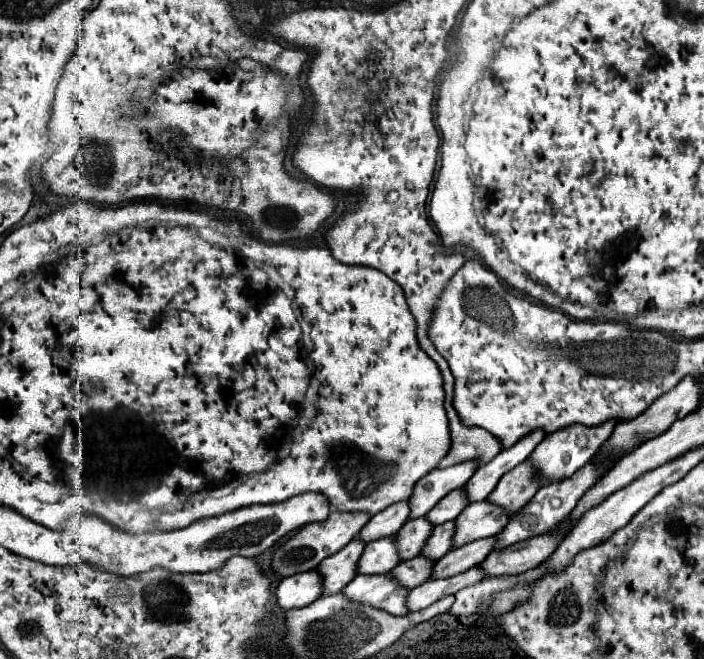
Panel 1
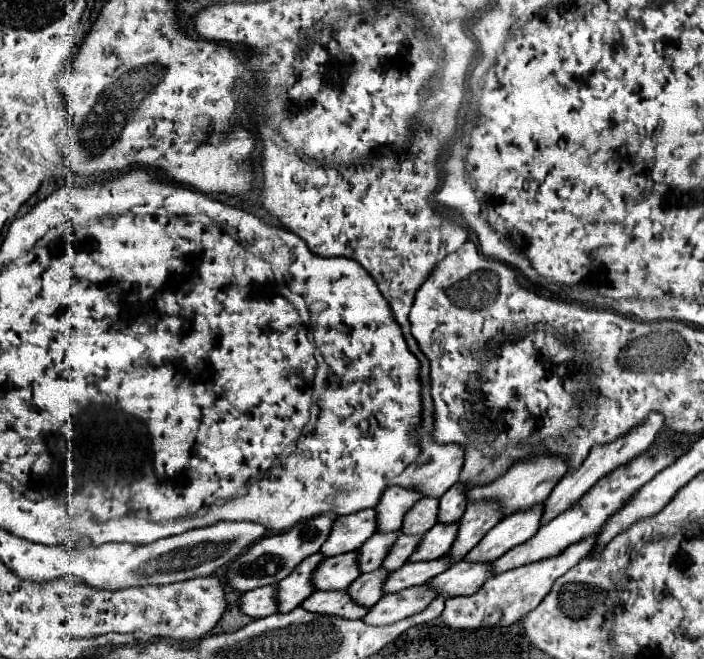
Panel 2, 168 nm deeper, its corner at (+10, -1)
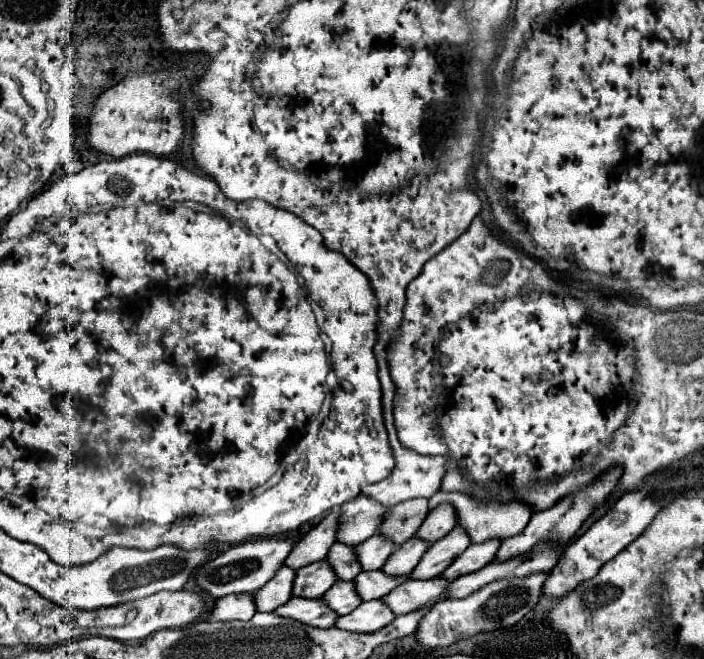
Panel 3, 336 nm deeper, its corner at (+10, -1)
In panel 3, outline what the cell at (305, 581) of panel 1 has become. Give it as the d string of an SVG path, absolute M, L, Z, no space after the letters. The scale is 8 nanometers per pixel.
M224 595L216 599L216 605L212 613L206 617L206 621L250 621L250 617L256 613L252 595Z

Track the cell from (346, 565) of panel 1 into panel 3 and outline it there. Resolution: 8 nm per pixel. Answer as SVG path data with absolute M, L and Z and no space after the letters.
M280 567L276 575L254 593L254 605L258 611L272 611L278 605L284 605L292 597L292 581L296 571L288 567Z

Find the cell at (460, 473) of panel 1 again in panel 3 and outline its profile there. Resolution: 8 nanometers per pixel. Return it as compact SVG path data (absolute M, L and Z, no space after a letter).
M358 495L356 499L344 503L340 507L340 531L336 533L336 539L346 545L358 545L360 541L366 541L376 533L384 511L386 507L376 505L376 501L364 495Z

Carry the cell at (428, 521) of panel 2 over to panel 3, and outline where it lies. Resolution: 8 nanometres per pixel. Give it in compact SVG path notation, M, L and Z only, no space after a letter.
M426 499L402 501L402 503L390 507L382 515L378 533L400 547L404 541L414 537L414 533L418 531L418 527L422 525L426 515L428 515L428 501Z

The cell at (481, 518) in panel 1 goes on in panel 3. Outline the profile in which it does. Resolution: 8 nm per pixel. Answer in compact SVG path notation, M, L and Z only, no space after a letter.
M412 537L410 541L400 545L396 549L396 553L392 553L388 557L388 561L384 563L384 567L380 571L390 575L390 577L408 575L418 565L418 561L424 555L424 551L426 551L426 541L420 541L418 537Z

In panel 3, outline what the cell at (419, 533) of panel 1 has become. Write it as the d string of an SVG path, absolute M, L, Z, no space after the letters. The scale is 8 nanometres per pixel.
M334 543L332 549L328 551L326 561L334 569L334 573L340 581L352 581L362 571L360 563L356 561L354 549L344 543Z

